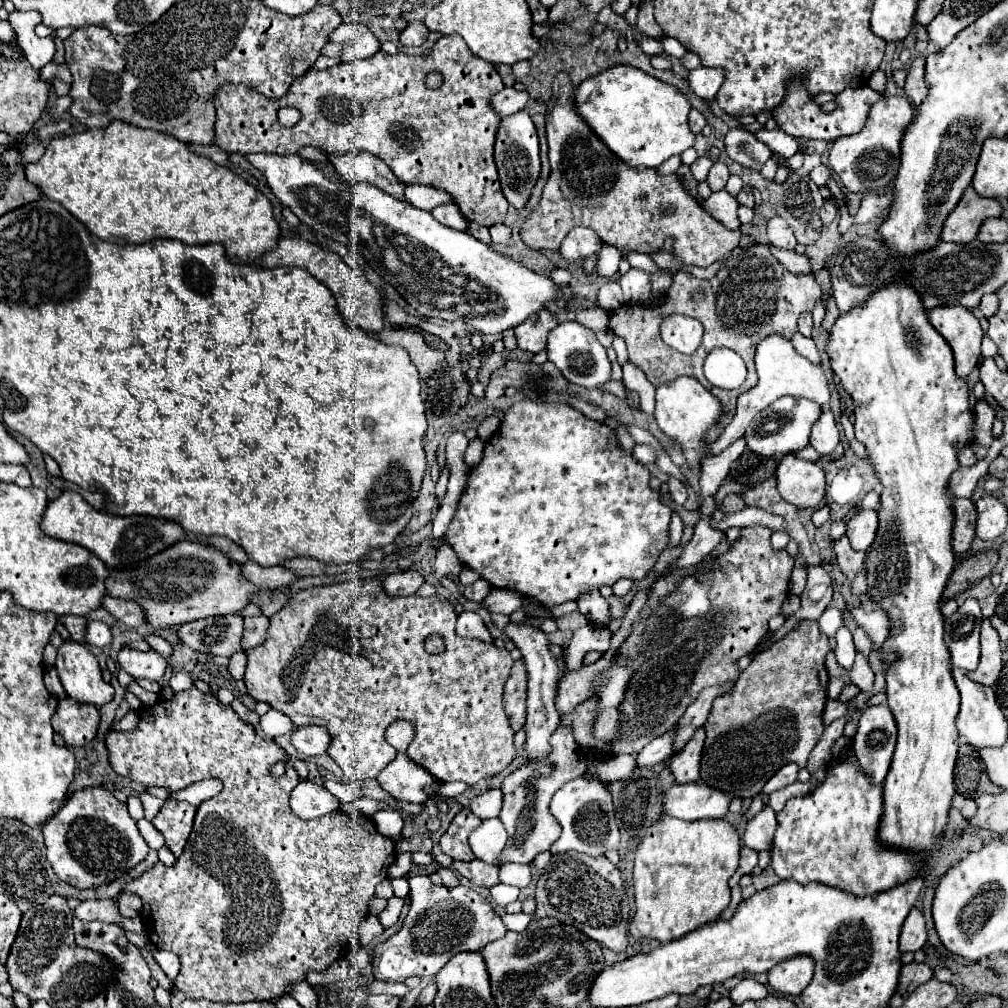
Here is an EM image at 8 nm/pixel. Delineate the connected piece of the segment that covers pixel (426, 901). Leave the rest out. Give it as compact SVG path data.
M410 876L410 908L402 928L372 952L374 978L384 982L404 982L408 976L434 978L458 952L478 952L488 942L506 934L500 916L488 898L468 886L436 886L428 876Z

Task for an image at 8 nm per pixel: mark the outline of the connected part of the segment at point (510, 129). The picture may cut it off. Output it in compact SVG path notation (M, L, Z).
M522 110L514 116L504 116L496 134L496 144L494 144L494 158L496 158L496 166L498 166L498 174L500 174L500 184L502 184L502 192L506 196L506 200L520 212L536 182L540 176L540 146L538 146L538 136L536 136L536 128L530 120L530 116Z

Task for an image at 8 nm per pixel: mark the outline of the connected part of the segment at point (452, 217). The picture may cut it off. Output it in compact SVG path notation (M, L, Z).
M442 204L442 206L436 206L436 208L432 210L432 214L434 214L434 218L436 218L440 224L444 224L444 226L448 226L448 228L462 230L462 232L468 230L466 218L460 214L458 206L454 206L454 204Z

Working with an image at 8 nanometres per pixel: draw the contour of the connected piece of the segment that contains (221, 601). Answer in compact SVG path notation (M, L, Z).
M182 540L170 550L148 558L142 566L126 572L110 572L108 576L108 596L118 596L124 600L136 600L148 616L148 622L156 628L182 626L184 622L208 618L208 616L228 616L242 614L242 610L252 604L252 594L264 592L244 578L242 566L230 560L218 548L202 542Z

